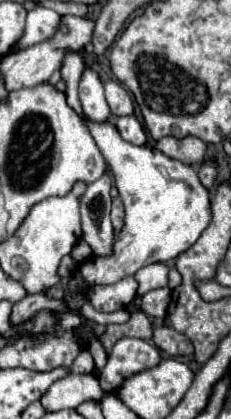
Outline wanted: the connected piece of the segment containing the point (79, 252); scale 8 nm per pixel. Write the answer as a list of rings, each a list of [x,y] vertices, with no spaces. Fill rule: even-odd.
[[[79,241],[79,243],[73,247],[71,257],[73,257],[75,261],[79,261],[79,263],[85,263],[85,261],[89,261],[89,259],[93,257],[93,251],[91,251],[91,247],[89,247],[85,241]]]

